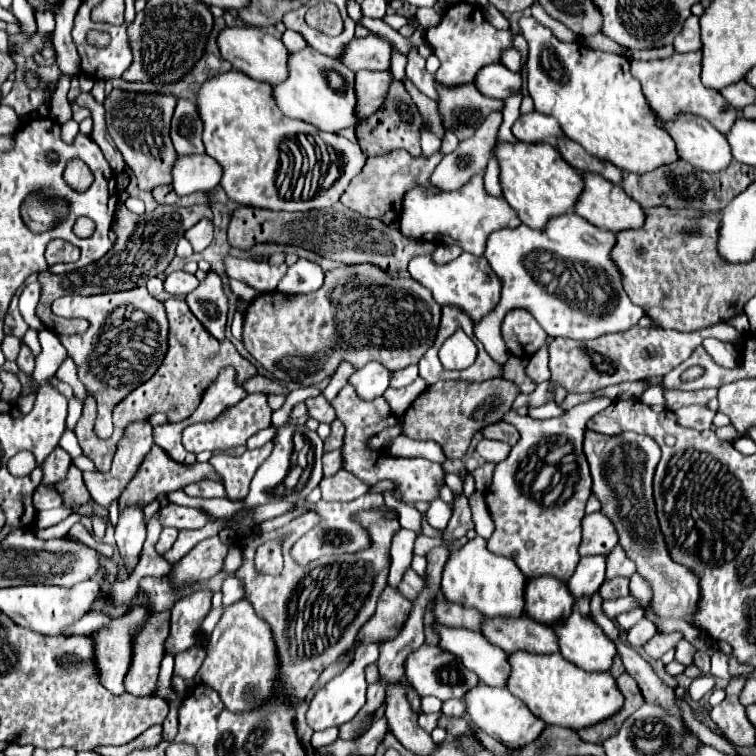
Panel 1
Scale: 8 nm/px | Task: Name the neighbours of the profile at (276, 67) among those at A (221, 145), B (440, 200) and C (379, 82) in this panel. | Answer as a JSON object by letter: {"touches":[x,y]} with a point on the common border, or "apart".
{"A":{"touches":[251,77]},"B":"apart","C":"apart"}

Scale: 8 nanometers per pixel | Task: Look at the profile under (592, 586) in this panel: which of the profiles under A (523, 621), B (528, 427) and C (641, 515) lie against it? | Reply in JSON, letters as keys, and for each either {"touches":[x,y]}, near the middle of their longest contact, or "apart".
{"A":"apart","B":{"touches":[574,569]},"C":"apart"}

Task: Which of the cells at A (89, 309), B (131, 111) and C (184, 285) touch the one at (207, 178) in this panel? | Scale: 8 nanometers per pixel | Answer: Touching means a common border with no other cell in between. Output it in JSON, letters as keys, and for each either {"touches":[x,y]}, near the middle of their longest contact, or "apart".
{"A":"apart","B":{"touches":[171,169]},"C":"apart"}

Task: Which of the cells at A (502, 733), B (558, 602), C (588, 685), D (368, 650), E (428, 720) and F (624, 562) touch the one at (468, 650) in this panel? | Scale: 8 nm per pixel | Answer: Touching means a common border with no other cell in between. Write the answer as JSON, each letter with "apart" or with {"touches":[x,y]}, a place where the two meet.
{"A":{"touches":[490,685]},"B":"apart","C":{"touches":[508,670]},"D":"apart","E":"apart","F":"apart"}

